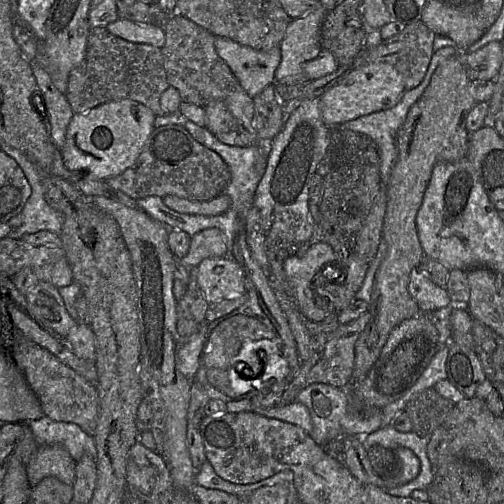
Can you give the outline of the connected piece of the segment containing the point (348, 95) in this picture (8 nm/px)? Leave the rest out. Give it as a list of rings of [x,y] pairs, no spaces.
[[[385,62],[362,65],[349,71],[320,97],[322,119],[331,128],[364,115],[390,109],[401,100],[405,91],[402,77],[392,65]]]

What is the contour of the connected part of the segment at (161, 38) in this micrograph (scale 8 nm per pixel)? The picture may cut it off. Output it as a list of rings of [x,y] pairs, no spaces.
[[[119,18],[108,24],[106,29],[129,42],[149,44],[160,49],[166,41],[164,28],[156,23],[136,23]]]

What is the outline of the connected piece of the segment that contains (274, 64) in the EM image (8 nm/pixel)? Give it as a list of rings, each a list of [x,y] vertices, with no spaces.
[[[216,36],[215,50],[251,97],[276,82],[275,72],[281,61],[280,46],[256,50],[227,37]]]

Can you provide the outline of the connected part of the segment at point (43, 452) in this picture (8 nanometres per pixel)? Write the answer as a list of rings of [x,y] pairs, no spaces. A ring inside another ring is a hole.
[[[41,445],[36,456],[26,467],[30,487],[35,487],[46,477],[56,477],[65,484],[75,482],[76,461],[61,445]]]

